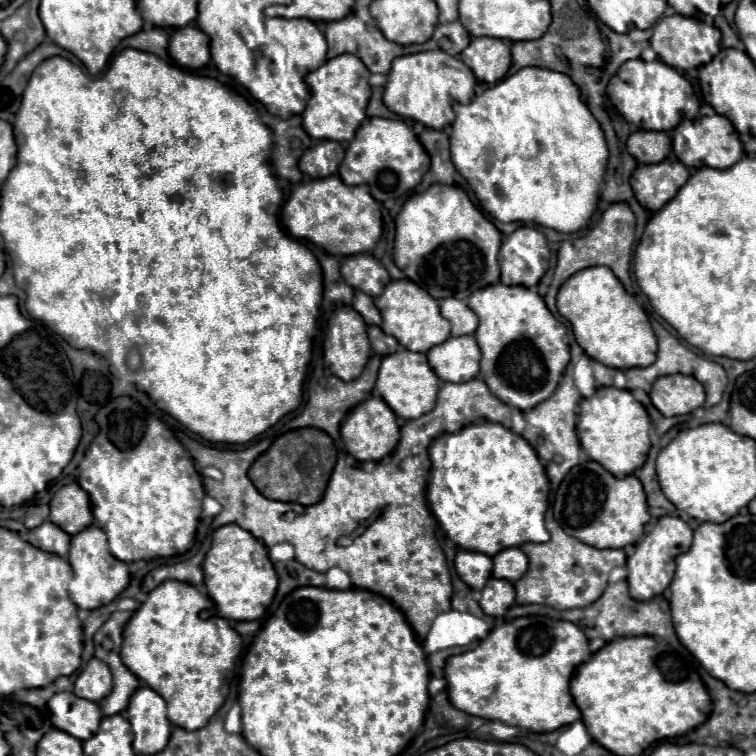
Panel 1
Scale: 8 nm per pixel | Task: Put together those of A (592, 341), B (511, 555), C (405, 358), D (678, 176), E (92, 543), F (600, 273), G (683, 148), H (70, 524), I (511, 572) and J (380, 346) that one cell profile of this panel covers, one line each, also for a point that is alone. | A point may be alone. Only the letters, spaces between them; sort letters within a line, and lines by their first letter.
A F
B I
C
D
E
G
H
J

